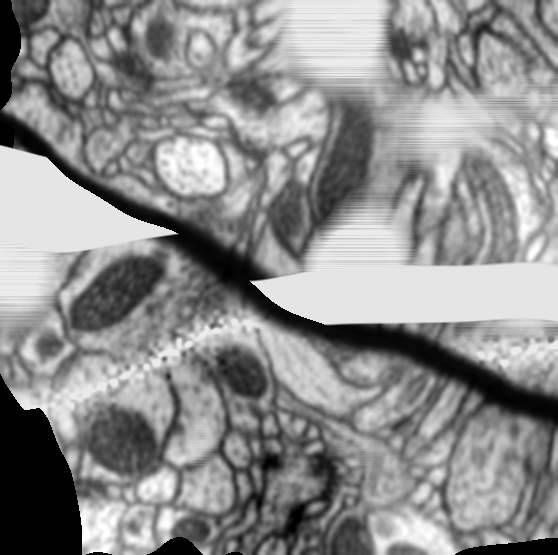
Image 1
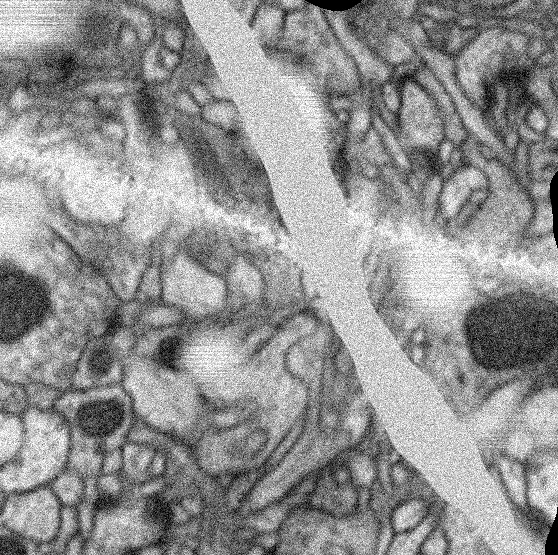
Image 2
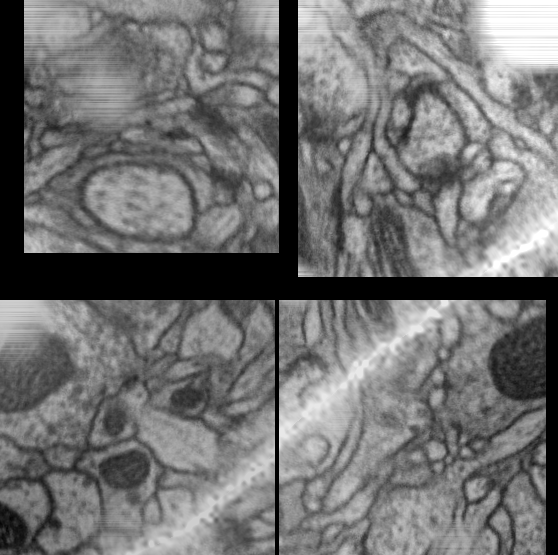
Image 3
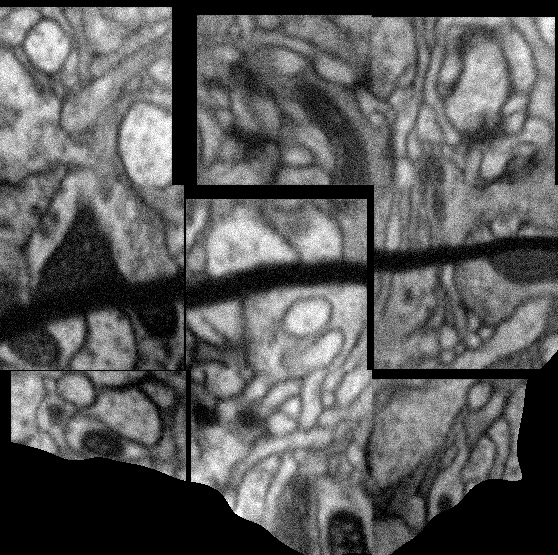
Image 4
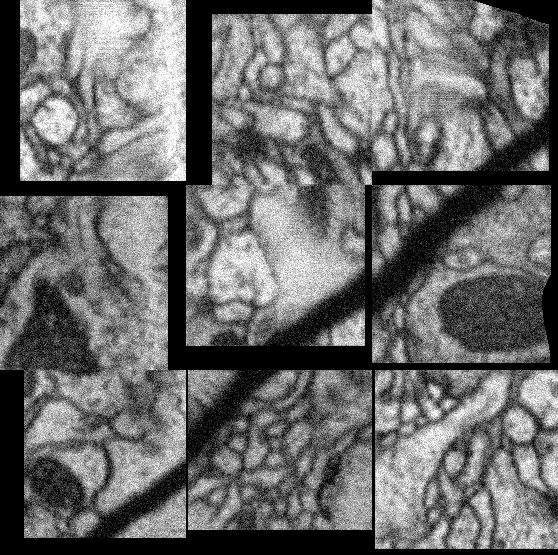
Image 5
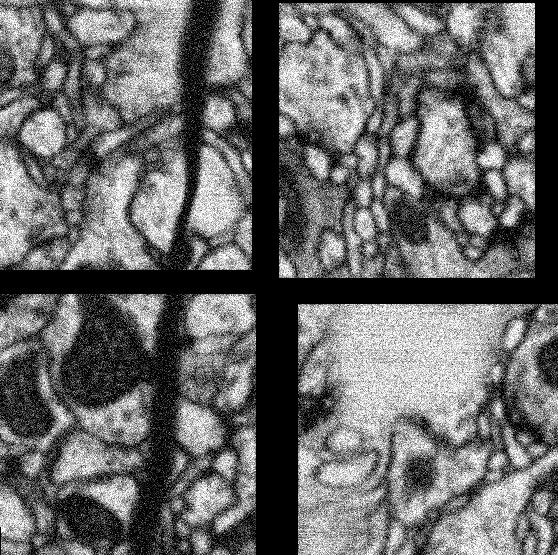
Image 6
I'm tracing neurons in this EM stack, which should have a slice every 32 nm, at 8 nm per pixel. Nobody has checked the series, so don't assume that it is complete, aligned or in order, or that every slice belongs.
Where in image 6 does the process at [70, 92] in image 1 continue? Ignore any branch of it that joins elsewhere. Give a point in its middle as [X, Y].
[44, 135]

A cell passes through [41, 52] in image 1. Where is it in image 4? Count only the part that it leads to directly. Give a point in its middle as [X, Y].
[14, 29]

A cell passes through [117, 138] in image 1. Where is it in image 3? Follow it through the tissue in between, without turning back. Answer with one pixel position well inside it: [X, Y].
[30, 177]

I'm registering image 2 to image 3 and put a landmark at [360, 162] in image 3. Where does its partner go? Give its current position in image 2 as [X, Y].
[362, 133]

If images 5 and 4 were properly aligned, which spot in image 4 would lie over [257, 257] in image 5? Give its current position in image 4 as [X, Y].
[260, 228]

